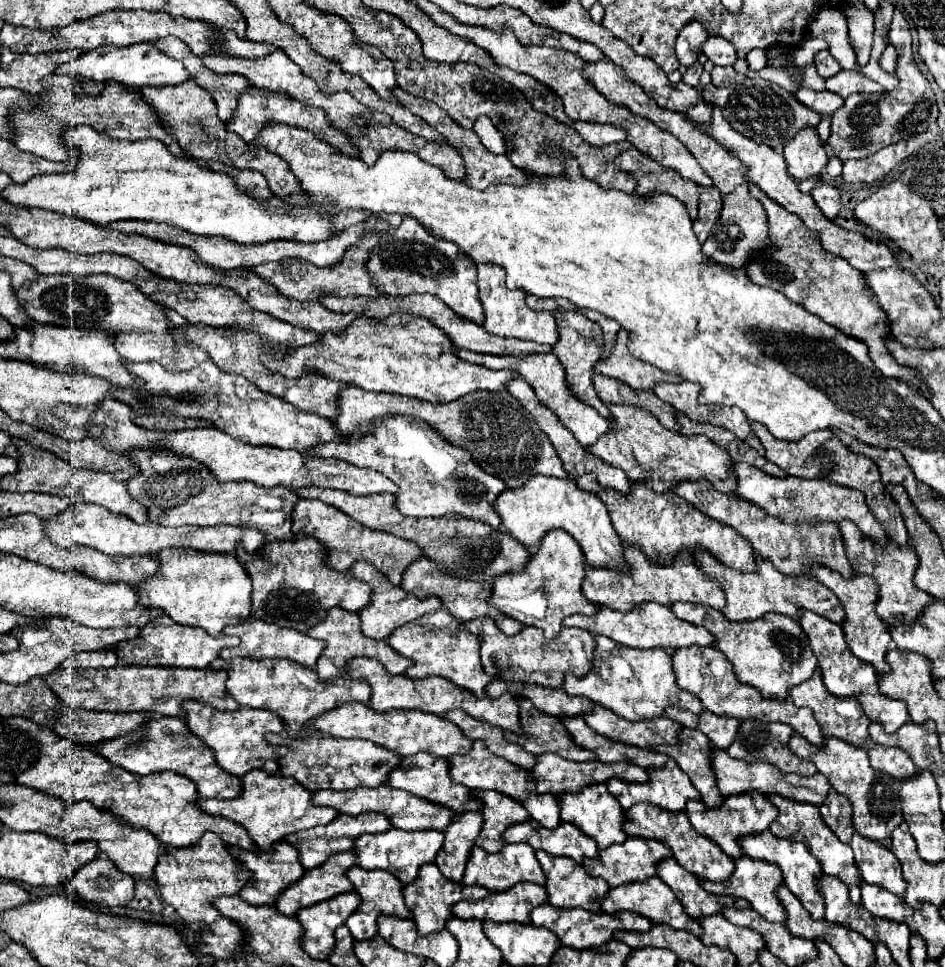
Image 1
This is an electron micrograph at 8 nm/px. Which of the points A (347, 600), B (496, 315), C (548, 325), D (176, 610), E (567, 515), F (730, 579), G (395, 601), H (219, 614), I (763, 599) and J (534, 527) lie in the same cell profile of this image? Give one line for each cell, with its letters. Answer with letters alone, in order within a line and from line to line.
A
B C
D H
E J
F I
G

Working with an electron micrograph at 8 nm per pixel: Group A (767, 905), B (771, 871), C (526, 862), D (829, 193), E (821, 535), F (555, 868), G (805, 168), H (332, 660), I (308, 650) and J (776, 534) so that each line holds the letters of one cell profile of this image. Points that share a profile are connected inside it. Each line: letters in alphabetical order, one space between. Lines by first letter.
A B
C
D
E J
F
G
H
I

